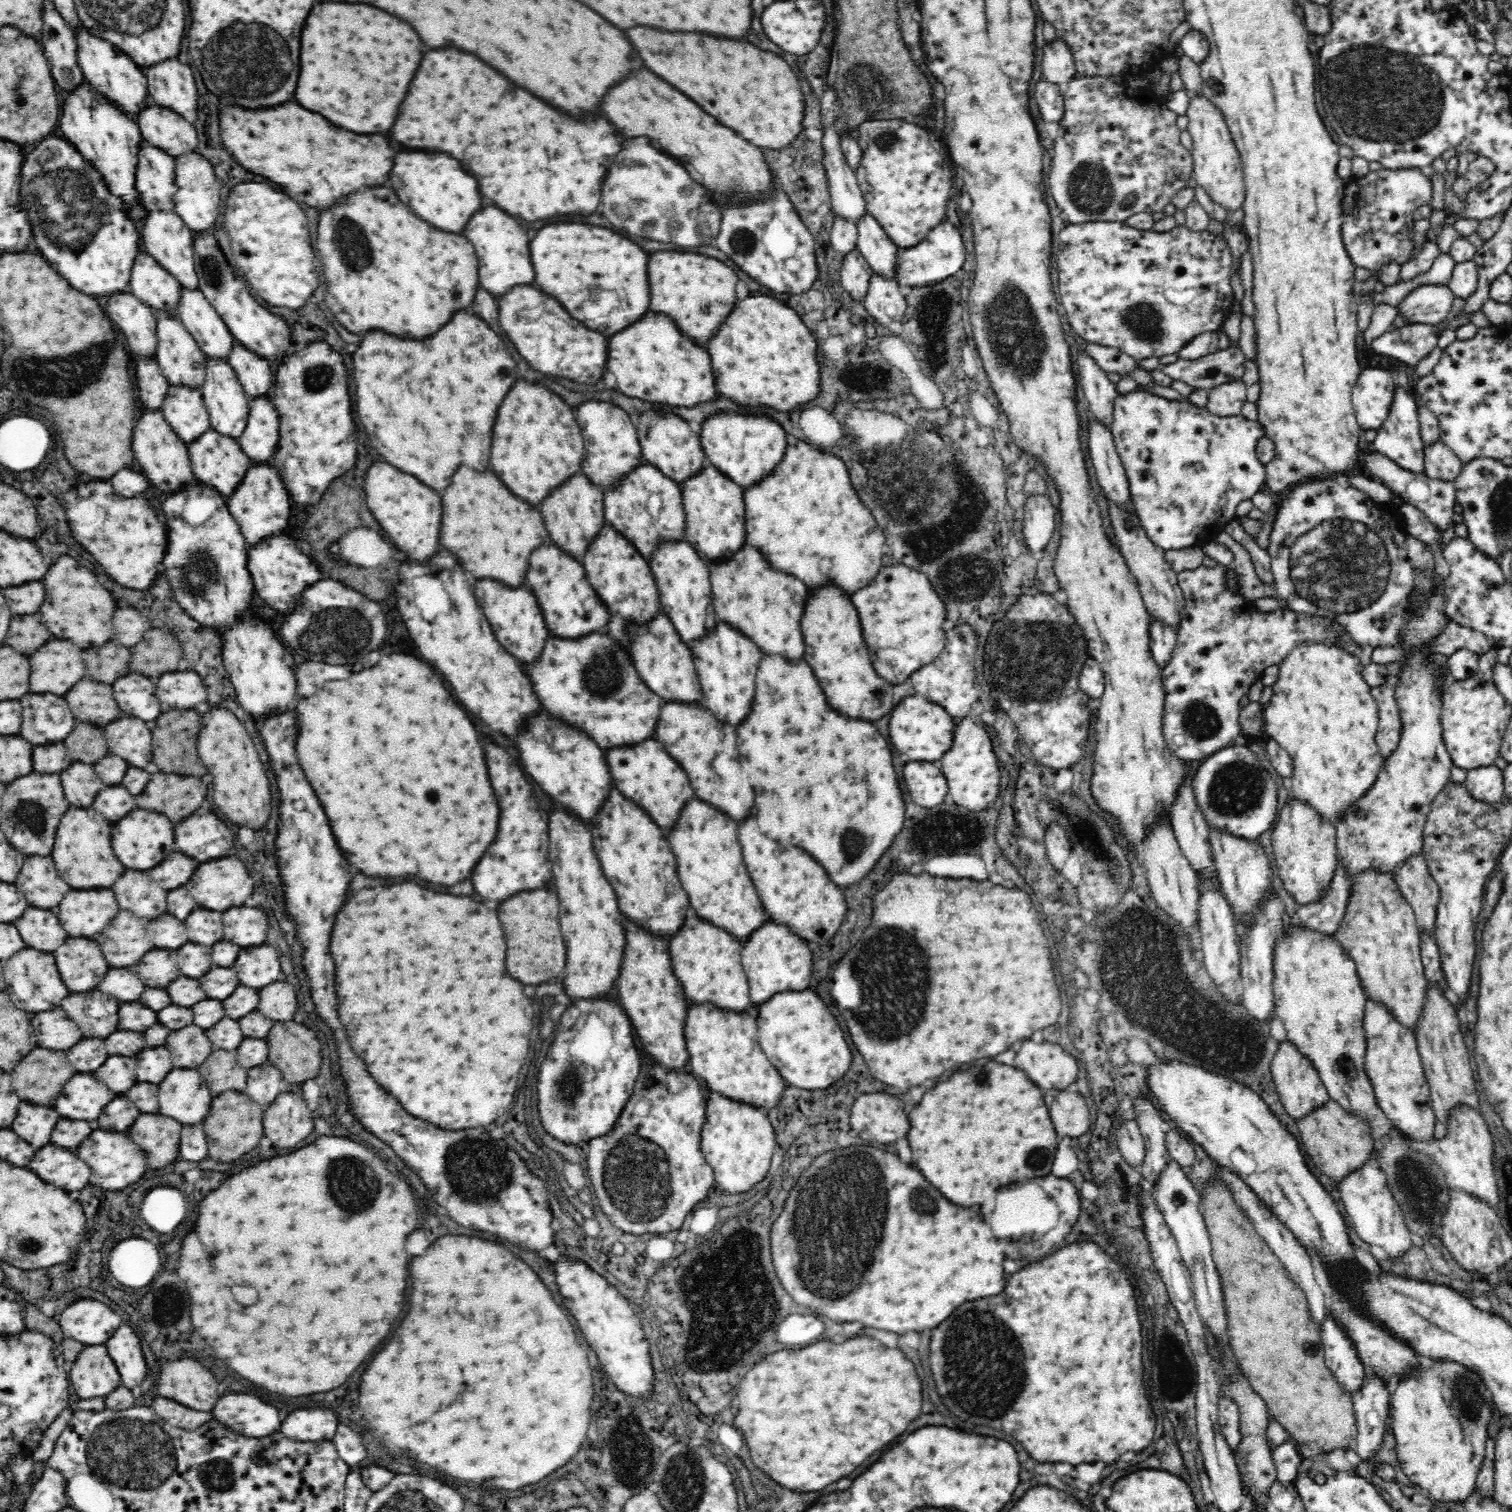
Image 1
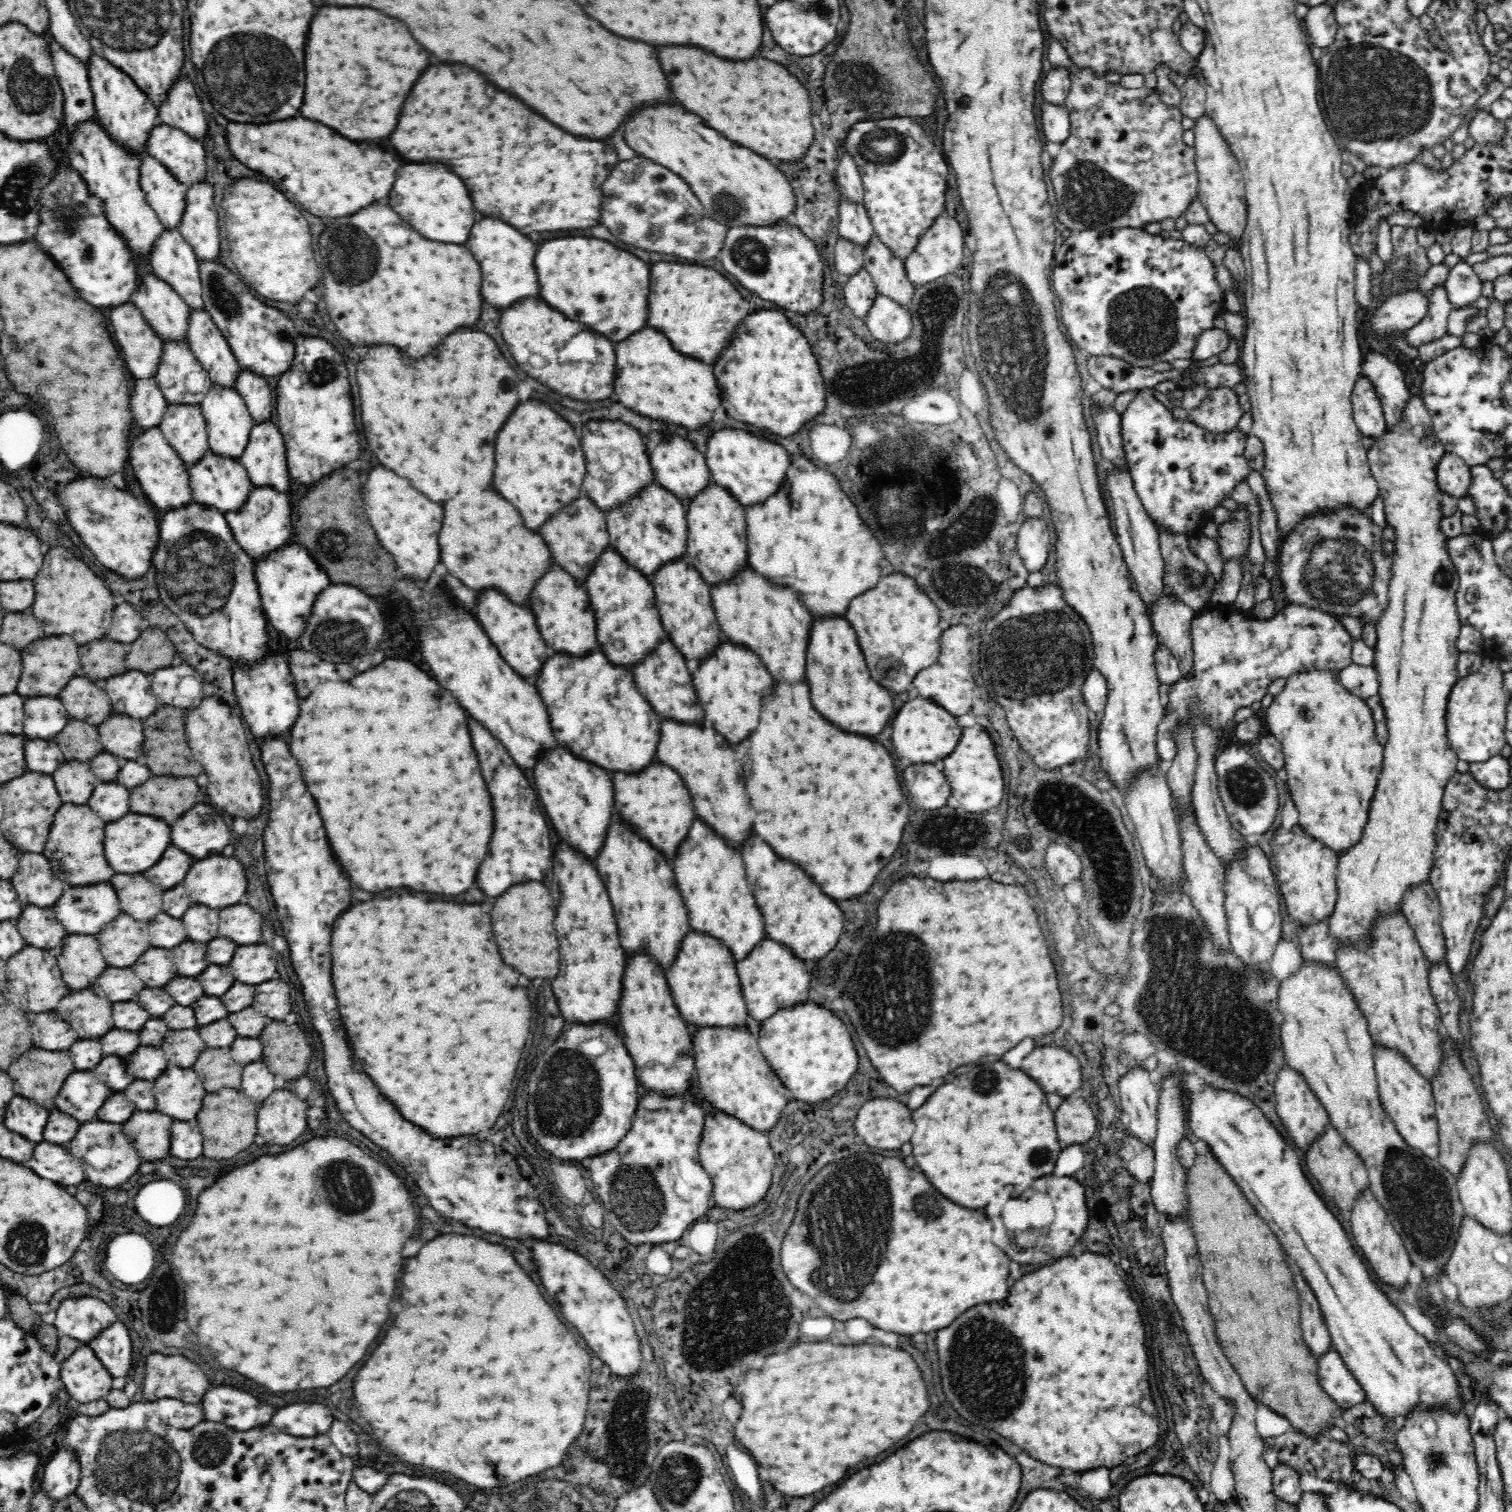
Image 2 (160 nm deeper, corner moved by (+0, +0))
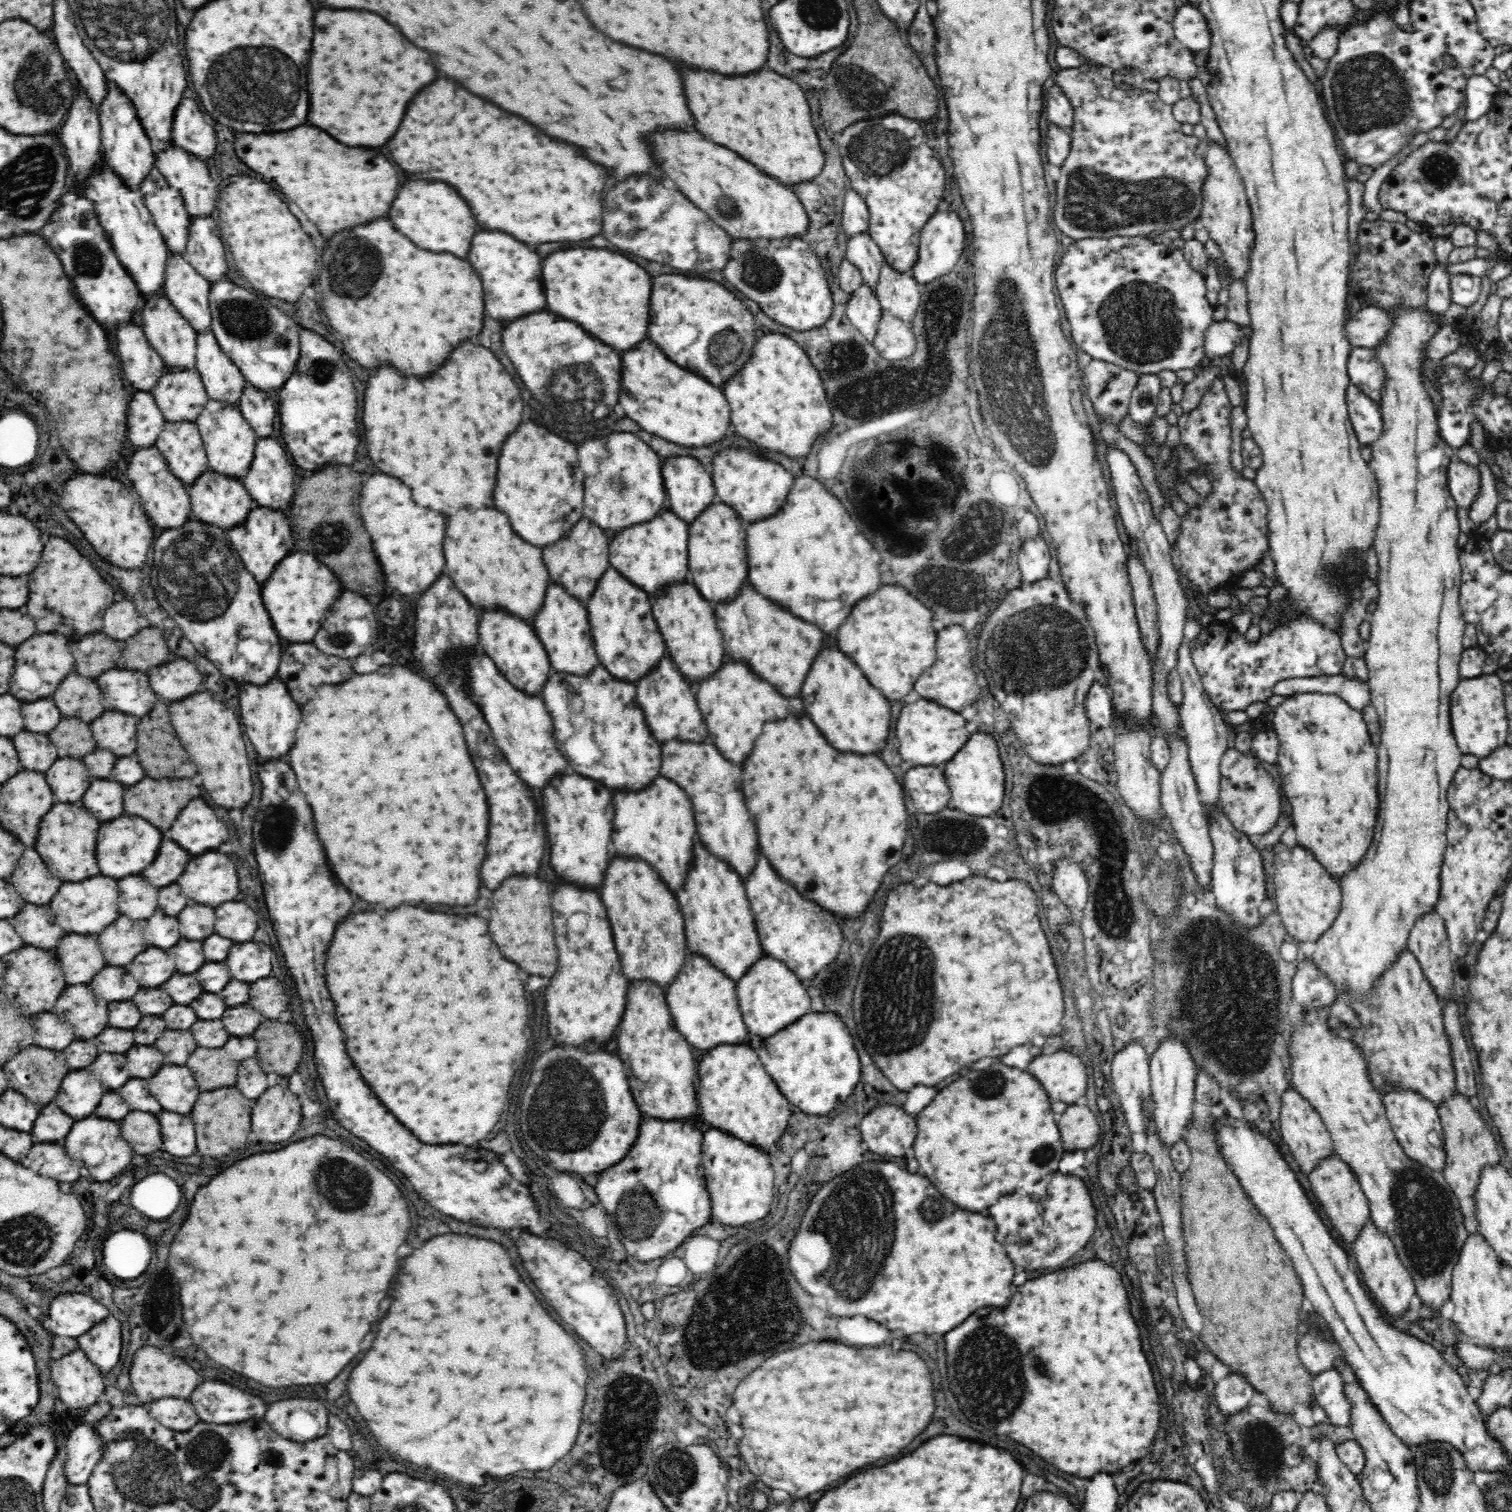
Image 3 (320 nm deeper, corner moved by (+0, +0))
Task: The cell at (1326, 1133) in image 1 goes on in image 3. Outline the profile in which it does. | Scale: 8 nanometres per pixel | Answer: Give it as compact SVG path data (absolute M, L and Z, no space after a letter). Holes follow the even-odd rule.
M1333 1153L1326 1160L1322 1160L1320 1164L1311 1172L1309 1177L1311 1190L1316 1199L1322 1206L1322 1212L1326 1214L1326 1218L1332 1224L1332 1228L1336 1230L1336 1234L1346 1242L1351 1244L1357 1239L1360 1231L1368 1222L1370 1213L1368 1199L1362 1193L1358 1177L1352 1173L1352 1169Z

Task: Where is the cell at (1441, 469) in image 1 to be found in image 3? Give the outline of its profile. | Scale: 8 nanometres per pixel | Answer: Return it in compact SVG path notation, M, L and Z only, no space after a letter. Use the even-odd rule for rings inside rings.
M1454 456L1448 465L1447 481L1458 508L1469 512L1481 489L1481 474L1478 467L1466 464Z

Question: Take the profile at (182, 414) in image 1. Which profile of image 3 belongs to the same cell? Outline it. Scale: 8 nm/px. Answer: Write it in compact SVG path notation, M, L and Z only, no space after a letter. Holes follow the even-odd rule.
M196 422L165 423L155 447L174 477L190 488L208 470L207 454Z

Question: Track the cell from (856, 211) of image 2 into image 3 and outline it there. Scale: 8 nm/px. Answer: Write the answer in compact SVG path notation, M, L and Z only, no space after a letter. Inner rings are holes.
M869 233L847 239L845 258L860 271L862 284L870 287L872 293L877 294L876 285L885 260L882 251Z

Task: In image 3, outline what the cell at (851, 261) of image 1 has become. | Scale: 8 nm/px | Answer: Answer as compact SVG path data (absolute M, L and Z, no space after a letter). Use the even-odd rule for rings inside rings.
M862 284L849 296L847 302L847 317L850 323L864 335L864 339L873 344L880 326L882 308L876 294L870 287Z

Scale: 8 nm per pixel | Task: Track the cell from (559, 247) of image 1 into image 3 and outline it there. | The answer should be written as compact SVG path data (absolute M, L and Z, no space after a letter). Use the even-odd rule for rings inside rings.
M570 248L570 250L558 250L550 254L542 262L542 276L544 276L544 290L548 298L548 308L556 314L560 314L564 320L578 322L586 332L602 340L604 344L628 352L640 344L640 340L646 338L648 318L646 308L650 308L650 292L652 292L652 280L650 276L632 260L626 256L620 256L610 250L600 248Z

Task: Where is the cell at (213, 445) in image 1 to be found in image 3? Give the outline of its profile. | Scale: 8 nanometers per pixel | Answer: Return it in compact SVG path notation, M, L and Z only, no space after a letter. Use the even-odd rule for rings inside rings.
M210 469L195 480L195 483L188 488L188 494L190 495L192 518L226 532L238 525L243 525L249 512L256 507L243 481L224 477Z

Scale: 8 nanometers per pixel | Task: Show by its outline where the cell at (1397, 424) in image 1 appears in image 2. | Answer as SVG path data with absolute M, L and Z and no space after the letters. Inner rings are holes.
M1375 351L1363 356L1360 372L1361 377L1371 381L1383 408L1387 430L1392 430L1402 416L1406 400L1410 398L1404 372L1397 363Z

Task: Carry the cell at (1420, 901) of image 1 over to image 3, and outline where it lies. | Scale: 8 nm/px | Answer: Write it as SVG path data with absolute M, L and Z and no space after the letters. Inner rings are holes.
M1434 910L1416 921L1412 932L1410 932L1407 944L1408 951L1418 959L1422 972L1426 975L1428 983L1432 985L1432 989L1434 989L1442 1005L1446 1004L1448 1001L1453 1001L1452 998L1454 998L1456 992L1458 992L1454 984L1454 955L1451 953L1449 938L1447 937L1445 928L1444 919L1440 918L1440 915Z

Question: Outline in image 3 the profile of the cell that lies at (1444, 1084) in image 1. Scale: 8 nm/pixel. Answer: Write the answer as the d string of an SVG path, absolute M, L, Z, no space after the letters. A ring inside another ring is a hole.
M1456 1092L1451 1096L1438 1110L1441 1118L1441 1127L1445 1136L1445 1155L1446 1164L1443 1170L1446 1183L1460 1205L1462 1217L1464 1217L1464 1229L1468 1236L1478 1235L1479 1217L1475 1194L1480 1182L1480 1175L1484 1167L1495 1167L1500 1162L1500 1152L1496 1138L1492 1136L1492 1132L1484 1126L1480 1114L1476 1112L1476 1108L1468 1102L1468 1098Z

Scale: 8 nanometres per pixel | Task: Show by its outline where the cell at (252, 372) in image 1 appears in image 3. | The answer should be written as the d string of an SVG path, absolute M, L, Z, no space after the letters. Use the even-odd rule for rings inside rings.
M248 384L240 397L238 407L242 416L256 431L258 439L272 436L274 419L278 418L277 402L268 396L268 393Z

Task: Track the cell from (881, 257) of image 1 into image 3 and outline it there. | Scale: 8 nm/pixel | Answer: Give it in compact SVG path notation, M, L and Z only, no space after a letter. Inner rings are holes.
M885 264L876 285L876 295L882 310L911 325L921 304L919 285L912 273L900 273Z

